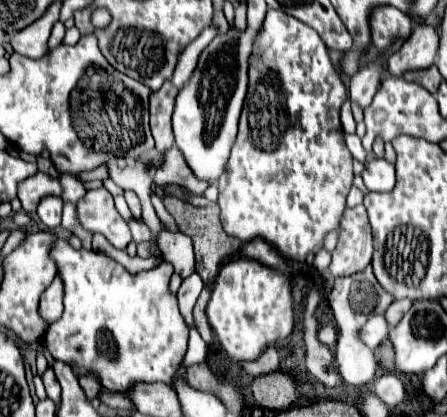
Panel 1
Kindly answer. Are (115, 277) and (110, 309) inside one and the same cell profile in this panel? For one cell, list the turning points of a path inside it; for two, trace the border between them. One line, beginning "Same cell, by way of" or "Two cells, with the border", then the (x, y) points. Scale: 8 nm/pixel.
Same cell, by way of (112, 293)

